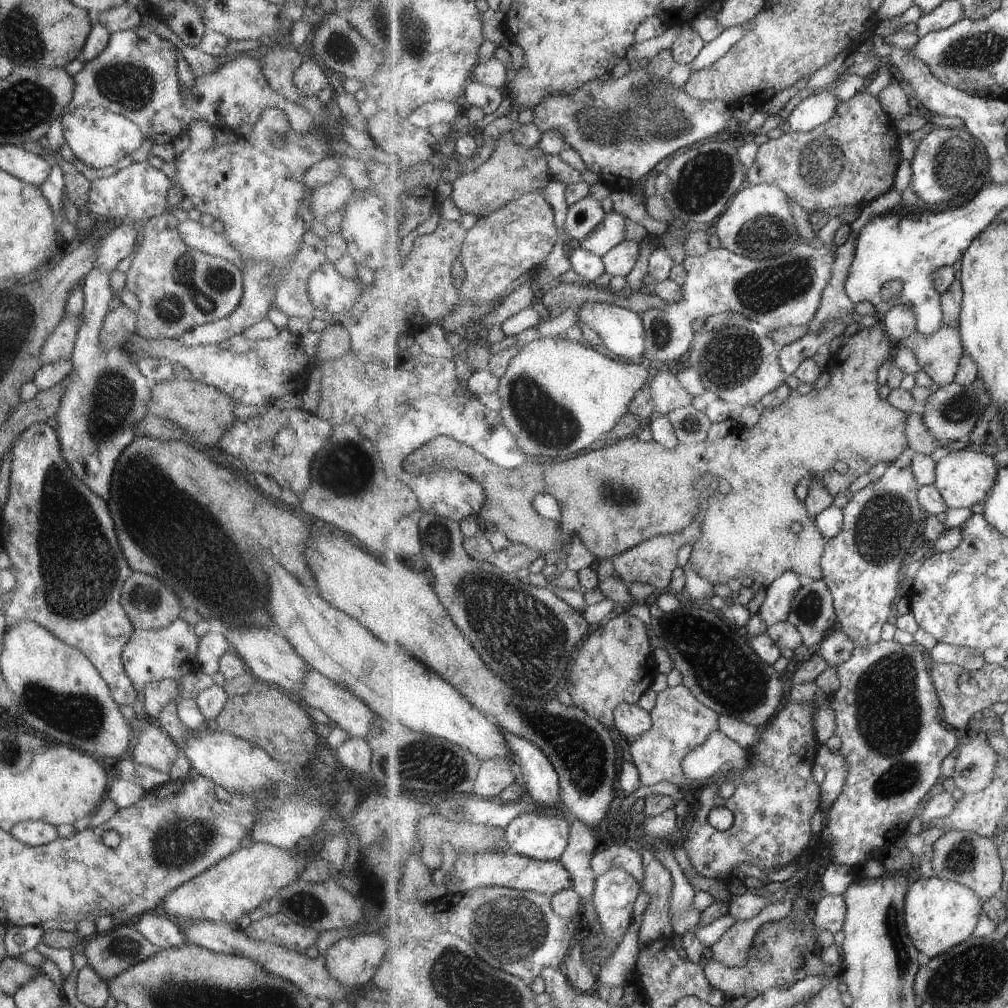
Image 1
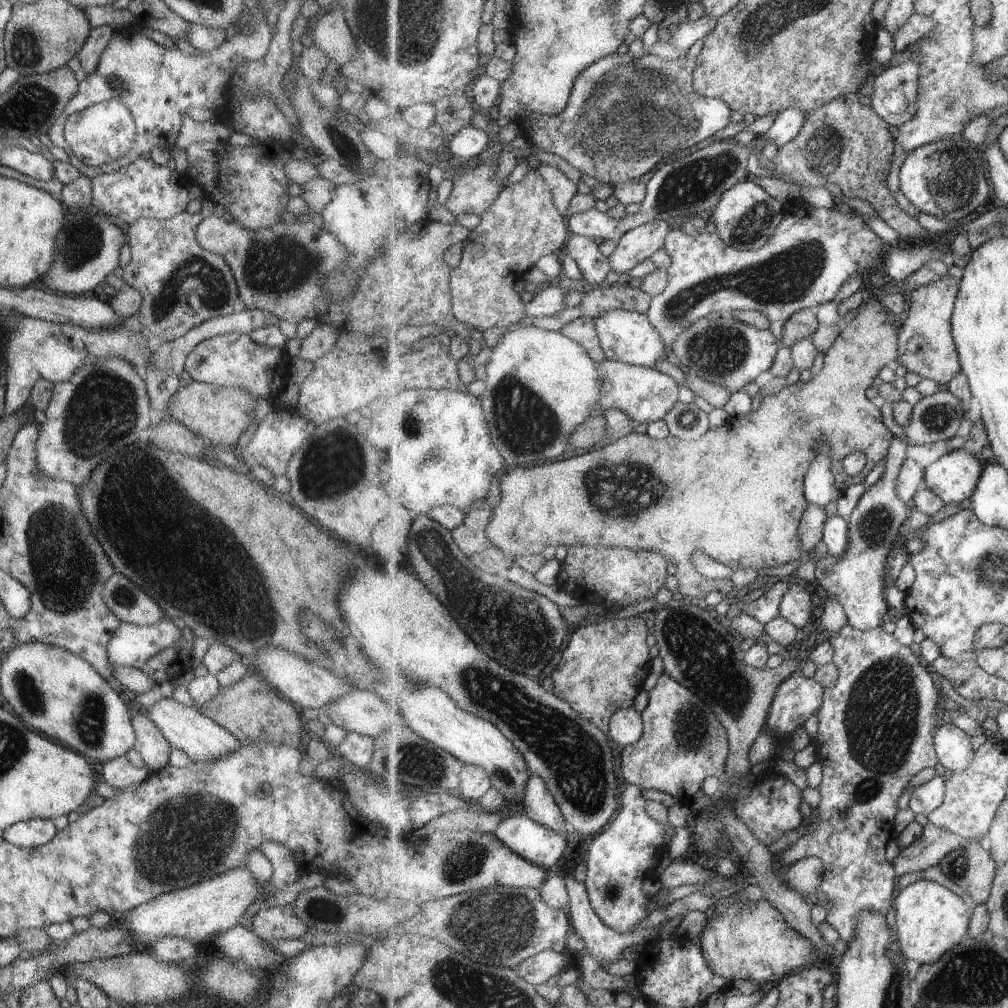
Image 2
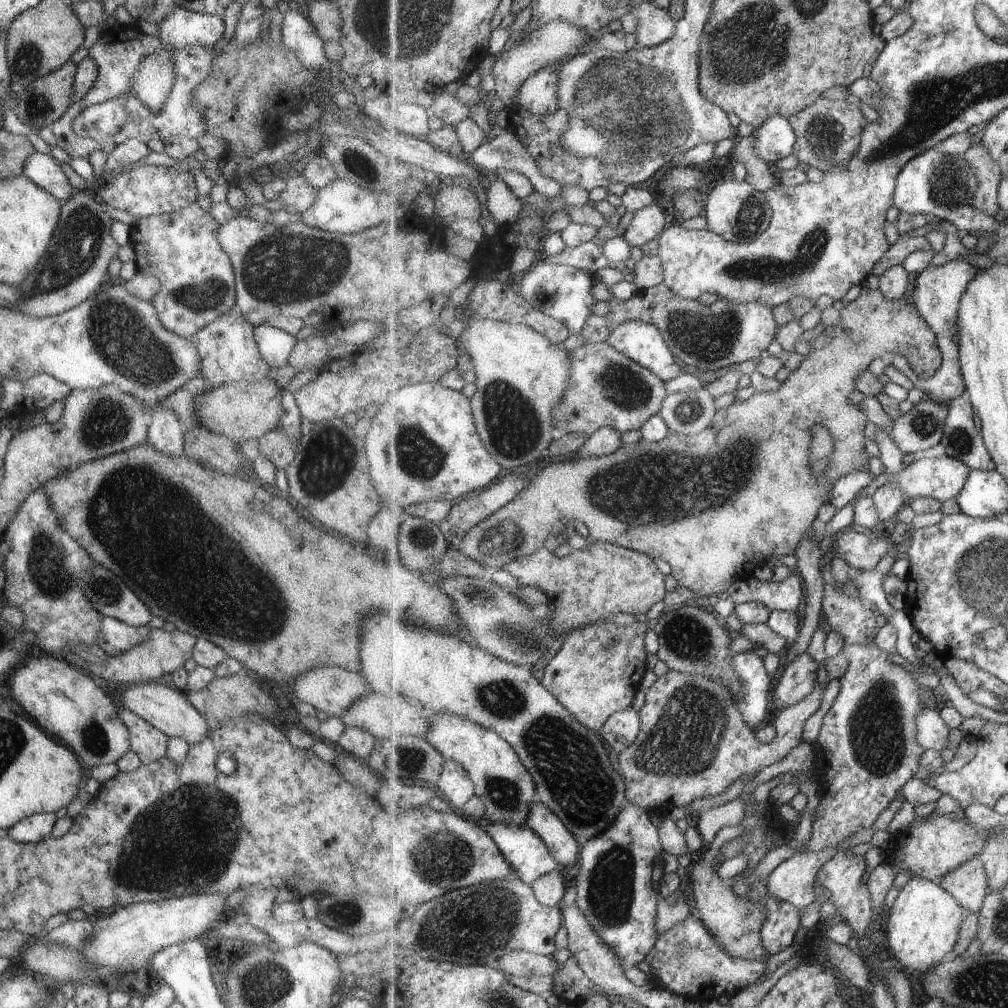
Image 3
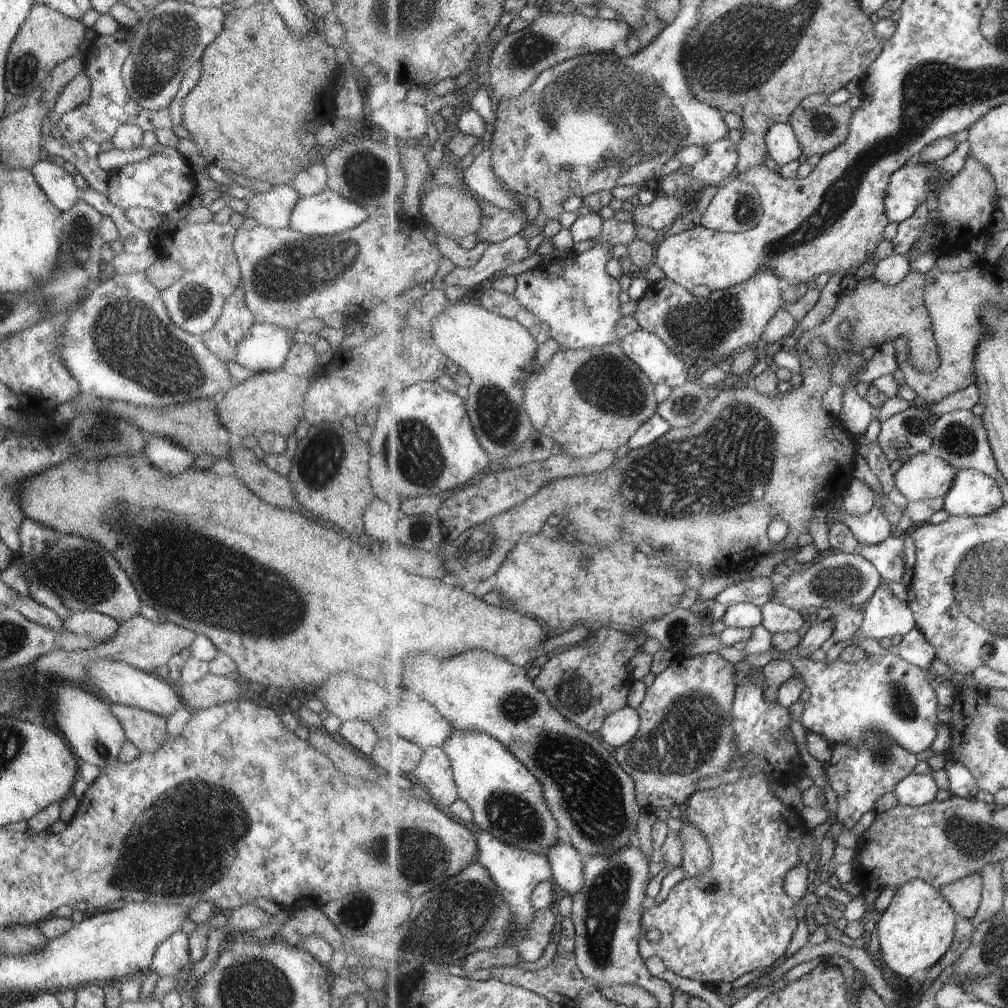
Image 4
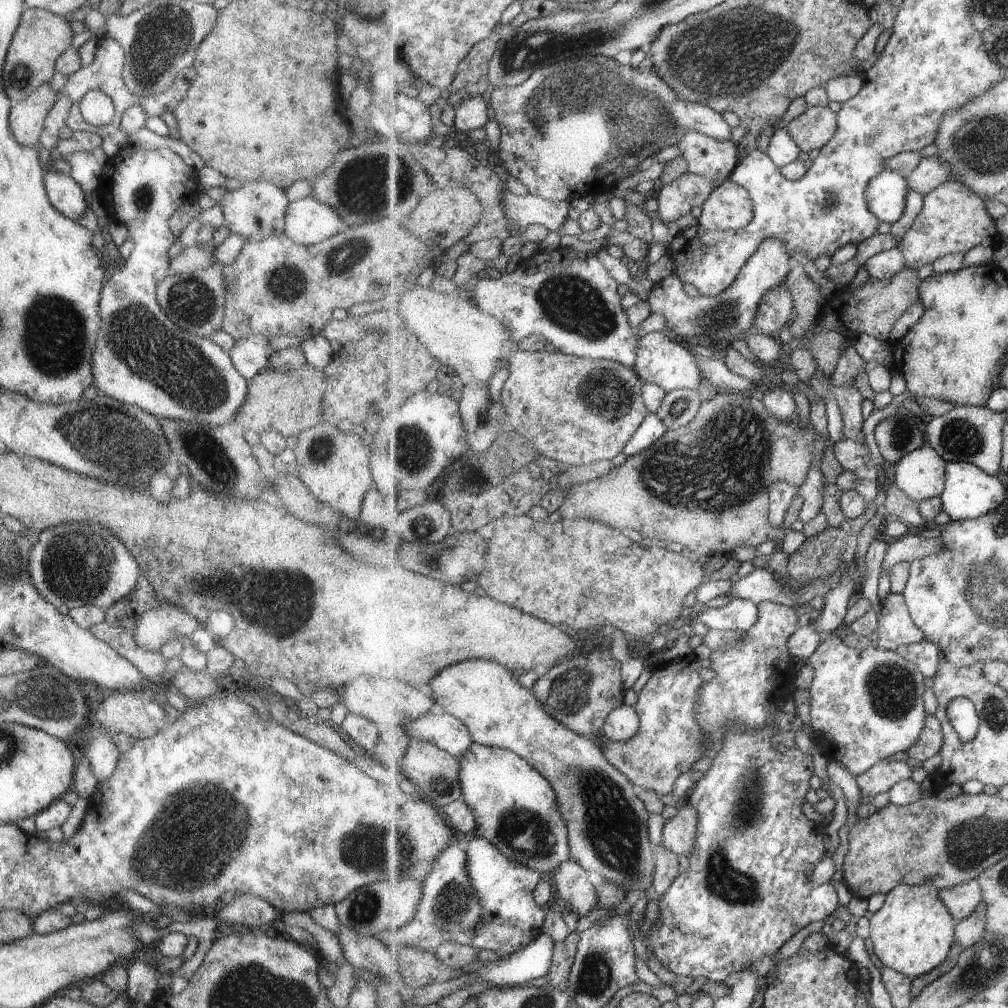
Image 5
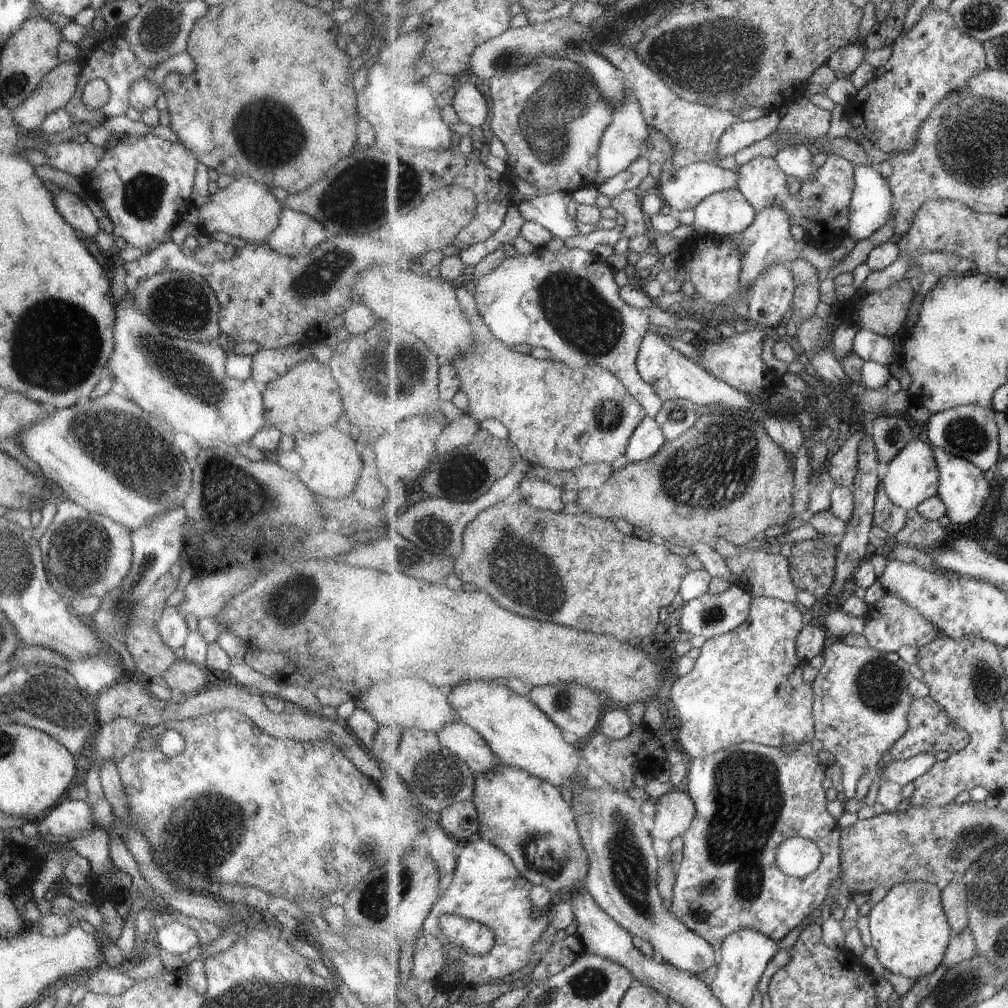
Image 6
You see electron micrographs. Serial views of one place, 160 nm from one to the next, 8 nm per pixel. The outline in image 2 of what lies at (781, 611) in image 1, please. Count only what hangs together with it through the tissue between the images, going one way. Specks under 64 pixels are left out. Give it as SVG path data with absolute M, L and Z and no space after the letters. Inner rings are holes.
M779 581L775 583L766 593L749 603L744 612L749 613L753 618L759 620L761 624L766 625L781 616L780 606L789 589L790 585L787 582Z

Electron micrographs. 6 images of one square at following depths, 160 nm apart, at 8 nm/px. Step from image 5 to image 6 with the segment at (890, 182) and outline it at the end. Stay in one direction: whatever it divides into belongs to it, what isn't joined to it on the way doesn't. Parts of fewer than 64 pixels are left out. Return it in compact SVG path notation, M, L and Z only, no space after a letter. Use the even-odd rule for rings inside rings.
M857 165L849 235L860 240L875 234L893 216L895 197L887 178L871 165Z

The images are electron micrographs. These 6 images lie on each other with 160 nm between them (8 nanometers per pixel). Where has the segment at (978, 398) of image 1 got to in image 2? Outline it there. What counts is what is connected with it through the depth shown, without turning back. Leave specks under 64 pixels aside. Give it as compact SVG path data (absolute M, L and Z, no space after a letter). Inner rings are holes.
M939 387L936 393L913 404L910 423L903 427L912 444L937 444L951 440L966 427L964 402L947 387Z

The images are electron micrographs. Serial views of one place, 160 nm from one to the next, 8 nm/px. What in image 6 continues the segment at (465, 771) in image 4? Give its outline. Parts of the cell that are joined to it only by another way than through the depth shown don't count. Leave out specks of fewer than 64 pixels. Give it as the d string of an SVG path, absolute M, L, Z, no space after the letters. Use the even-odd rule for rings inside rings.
M497 765L493 771L476 773L476 791L473 802L478 810L480 829L478 838L497 845L512 857L522 875L535 886L549 887L557 898L567 895L583 884L590 872L590 860L582 843L576 821L575 806L571 804L561 787L527 772L525 769Z

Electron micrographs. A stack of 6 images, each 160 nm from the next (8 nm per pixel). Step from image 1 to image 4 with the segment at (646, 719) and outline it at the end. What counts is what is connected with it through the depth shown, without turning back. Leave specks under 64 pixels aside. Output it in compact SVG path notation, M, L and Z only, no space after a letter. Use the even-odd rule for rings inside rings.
M627 705L620 711L608 716L601 727L600 736L608 745L618 749L633 740L641 727L642 718L639 711Z

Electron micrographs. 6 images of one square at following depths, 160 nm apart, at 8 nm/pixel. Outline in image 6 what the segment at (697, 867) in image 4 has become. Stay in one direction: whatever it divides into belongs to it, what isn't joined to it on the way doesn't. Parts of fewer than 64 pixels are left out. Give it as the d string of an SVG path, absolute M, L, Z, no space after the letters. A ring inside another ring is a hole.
M683 784L672 788L672 791L661 796L661 803L655 813L655 827L651 831L657 840L671 842L673 838L684 834L696 819L696 803L684 789Z

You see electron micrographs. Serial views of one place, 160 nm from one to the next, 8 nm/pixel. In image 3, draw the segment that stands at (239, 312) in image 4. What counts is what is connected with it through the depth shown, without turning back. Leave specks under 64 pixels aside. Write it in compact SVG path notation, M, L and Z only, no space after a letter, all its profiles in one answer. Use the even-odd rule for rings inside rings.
M231 308L191 334L189 340L200 359L200 376L211 389L223 383L256 383L266 378L270 366L256 349L252 328L235 308Z

